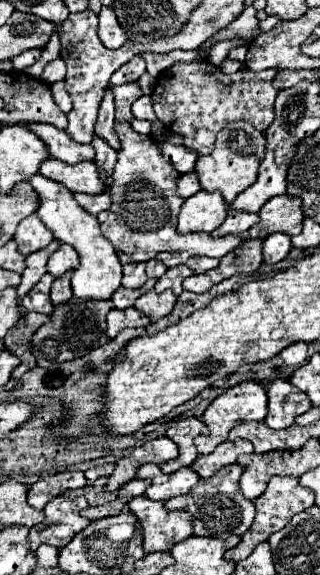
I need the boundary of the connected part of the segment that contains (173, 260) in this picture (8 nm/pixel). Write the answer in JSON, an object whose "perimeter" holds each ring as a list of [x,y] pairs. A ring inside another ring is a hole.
{"perimeter":[[[158,253],[156,259],[166,267],[176,267],[188,259],[188,253]]]}

